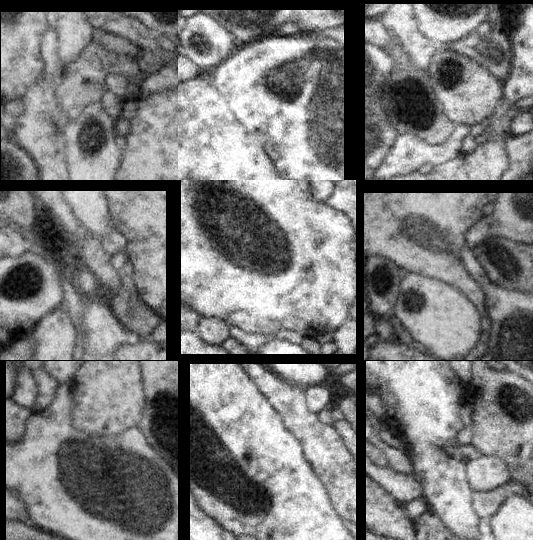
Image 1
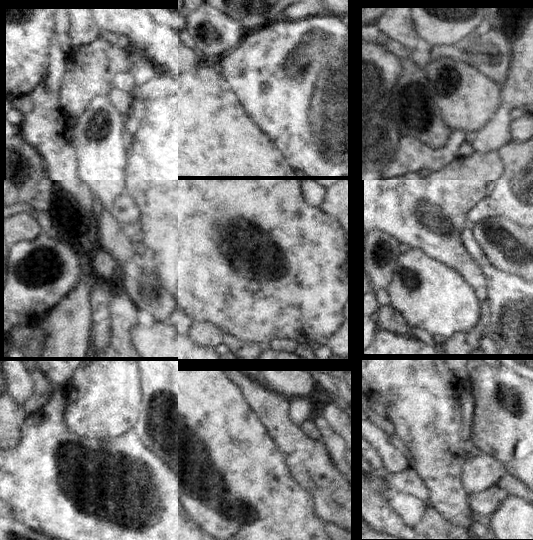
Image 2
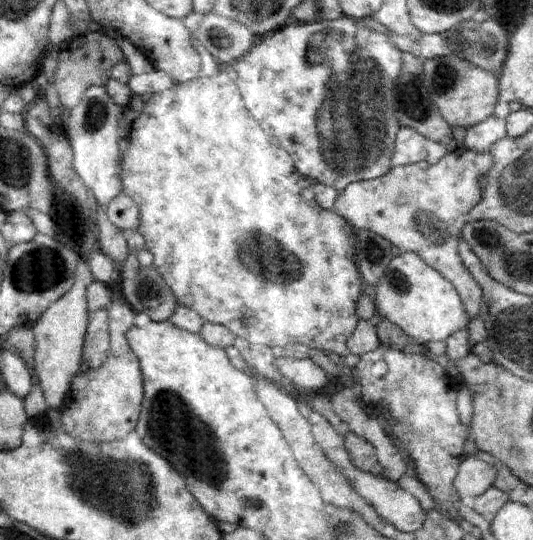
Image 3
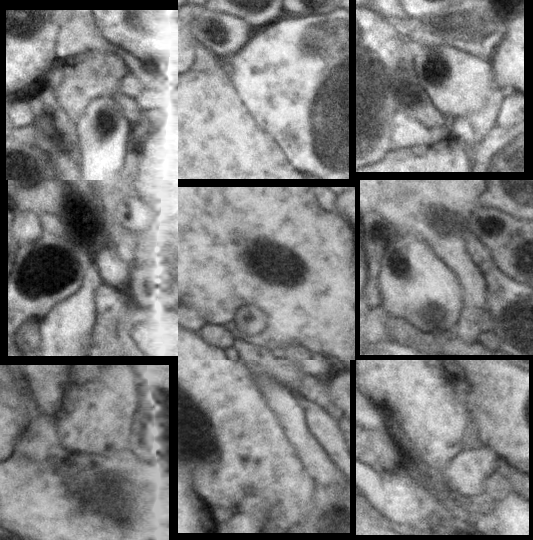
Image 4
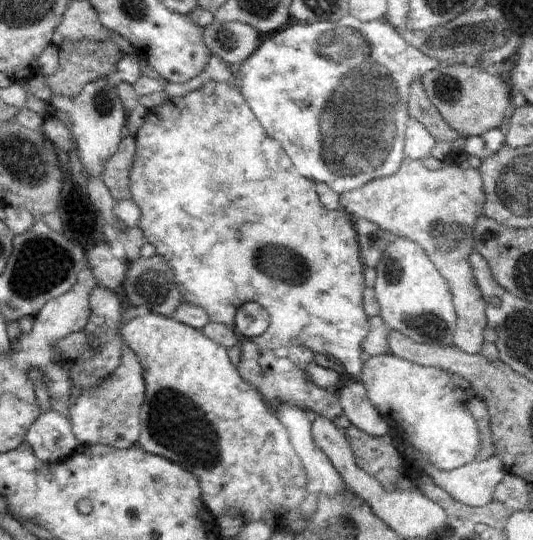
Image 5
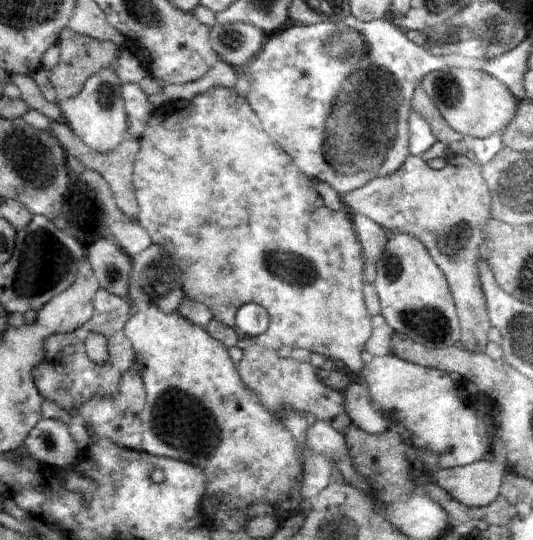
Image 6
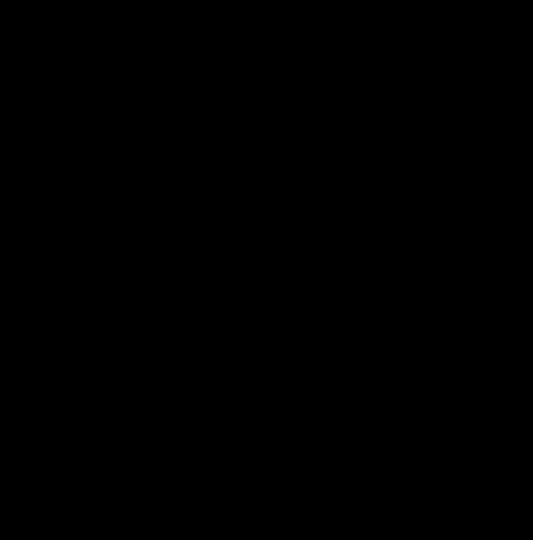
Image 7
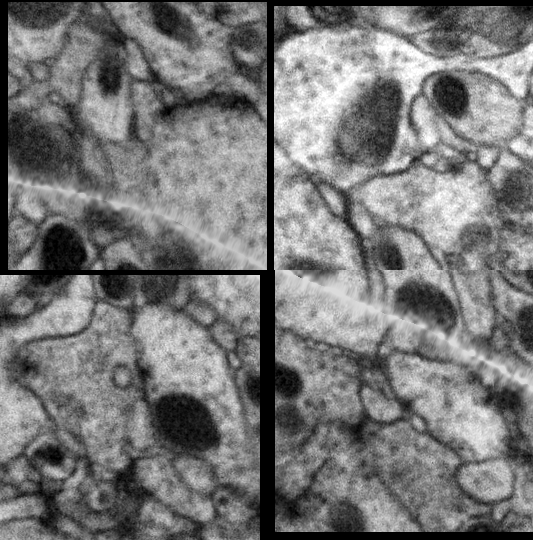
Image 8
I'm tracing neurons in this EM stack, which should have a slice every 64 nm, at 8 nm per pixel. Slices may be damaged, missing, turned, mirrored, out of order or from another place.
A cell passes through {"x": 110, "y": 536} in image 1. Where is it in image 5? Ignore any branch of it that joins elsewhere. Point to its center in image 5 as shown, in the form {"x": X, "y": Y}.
{"x": 145, "y": 502}

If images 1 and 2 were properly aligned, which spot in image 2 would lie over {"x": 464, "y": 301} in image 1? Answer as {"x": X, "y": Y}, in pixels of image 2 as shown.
{"x": 464, "y": 282}

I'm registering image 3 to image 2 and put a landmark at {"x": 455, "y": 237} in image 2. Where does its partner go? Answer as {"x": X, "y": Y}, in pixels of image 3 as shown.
{"x": 447, "y": 244}

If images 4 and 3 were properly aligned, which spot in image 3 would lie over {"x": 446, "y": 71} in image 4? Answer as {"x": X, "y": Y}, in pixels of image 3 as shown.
{"x": 456, "y": 85}

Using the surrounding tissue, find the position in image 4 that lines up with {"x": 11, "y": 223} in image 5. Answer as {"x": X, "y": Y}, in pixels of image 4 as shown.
{"x": 18, "y": 224}

